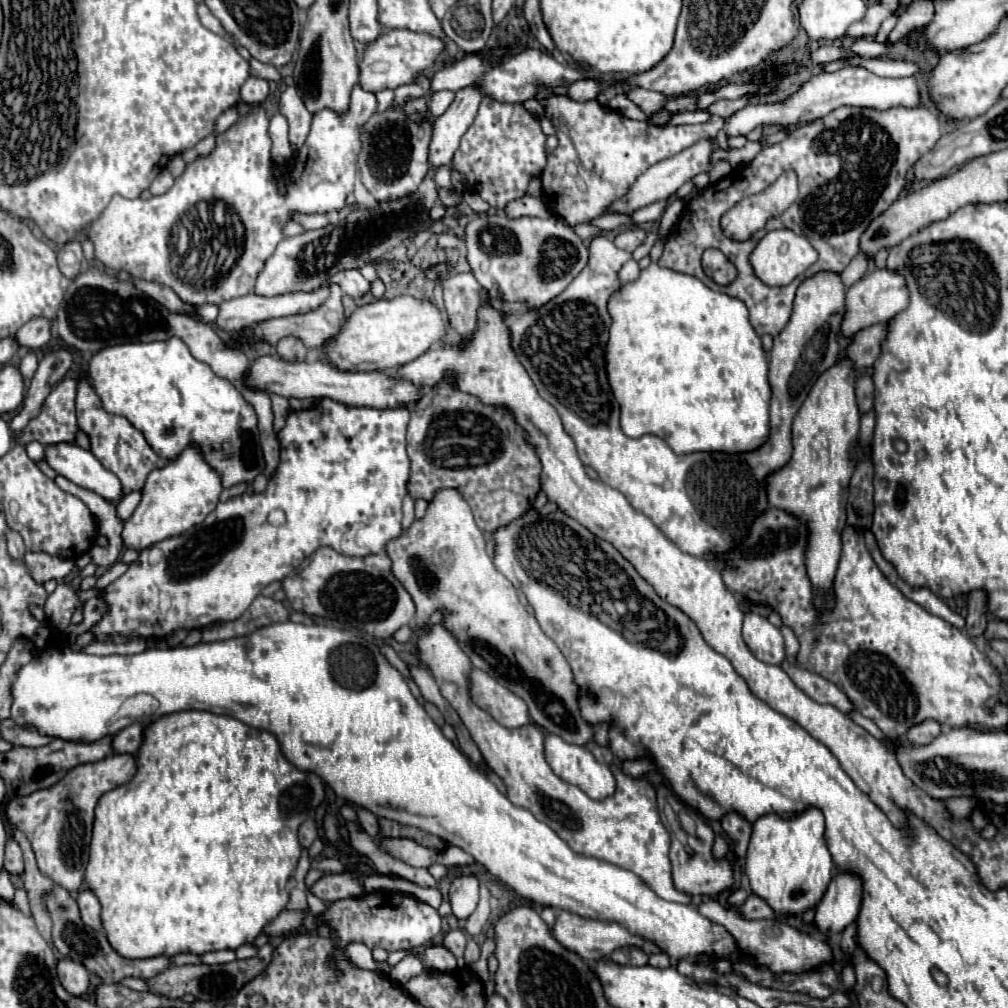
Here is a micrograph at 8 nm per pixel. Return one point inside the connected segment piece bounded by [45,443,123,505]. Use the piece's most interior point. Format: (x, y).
(79, 465)

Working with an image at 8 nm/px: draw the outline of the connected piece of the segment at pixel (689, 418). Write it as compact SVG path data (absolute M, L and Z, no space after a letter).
M651 263L641 271L641 277L635 283L627 283L617 291L609 301L609 313L613 317L613 325L609 329L609 345L607 345L607 375L617 403L621 405L621 429L629 437L641 437L645 433L653 433L667 441L667 445L675 453L693 453L693 451L721 451L721 453L747 453L751 449L759 449L763 441L767 441L769 433L769 401L771 387L767 381L767 353L763 349L761 337L755 333L749 323L749 311L743 301L729 297L721 291L709 289L697 277L675 273L673 269L663 269L657 263Z

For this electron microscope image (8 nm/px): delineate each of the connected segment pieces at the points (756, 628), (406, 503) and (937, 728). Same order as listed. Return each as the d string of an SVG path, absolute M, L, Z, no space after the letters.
M749 611L743 621L743 639L751 653L769 665L779 665L785 659L783 635L763 615Z
M407 493L403 499L403 529L409 527L413 523L413 519L415 519L415 501Z
M923 721L923 725L913 725L907 731L907 739L915 745L927 745L941 733L941 725L937 721Z

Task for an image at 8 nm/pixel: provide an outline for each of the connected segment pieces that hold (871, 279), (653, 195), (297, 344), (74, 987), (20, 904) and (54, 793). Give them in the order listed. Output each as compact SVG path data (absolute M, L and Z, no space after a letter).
M875 269L873 273L865 275L859 283L855 283L853 287L849 287L847 291L847 313L843 317L843 335L851 337L857 331L881 323L881 321L889 321L893 319L897 313L901 313L903 309L907 309L909 305L909 289L903 281L901 271L895 269Z
M703 139L703 141L697 141L695 145L683 149L681 153L677 153L677 155L673 155L673 157L669 157L669 159L665 159L665 161L653 165L653 167L649 167L649 169L647 169L641 177L637 177L637 181L629 187L629 193L611 205L611 211L613 211L613 213L627 213L627 215L631 215L635 209L641 209L641 207L645 207L645 205L651 205L651 203L655 203L655 201L661 201L661 199L667 199L667 197L675 195L675 191L677 191L685 181L691 181L695 175L709 171L709 167L711 167L711 155L713 155L715 149L717 149L715 139Z
M283 337L277 343L277 353L283 361L305 361L307 349L297 337Z
M63 957L63 959L57 963L57 973L59 973L61 985L63 985L71 995L81 997L81 995L87 993L87 989L89 989L89 973L87 973L87 969L85 969L81 963Z
M17 889L15 891L15 899L13 899L13 905L23 913L23 915L27 915L27 917L31 917L31 907L27 905L27 893L25 893L25 889Z
M107 755L101 761L77 765L65 775L65 783L57 783L51 789L35 791L29 797L11 799L7 803L9 821L21 829L35 853L39 871L51 877L67 891L77 891L83 883L83 873L89 861L89 843L93 829L93 809L97 799L133 779L137 763L133 755Z

